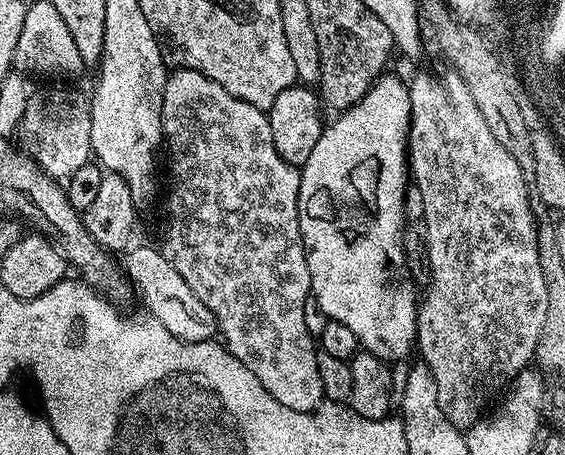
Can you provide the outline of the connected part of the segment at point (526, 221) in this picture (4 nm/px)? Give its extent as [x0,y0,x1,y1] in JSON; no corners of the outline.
[407,70,547,430]

